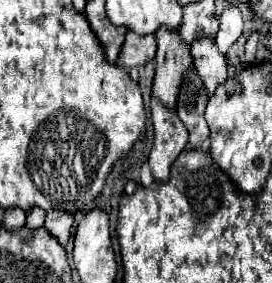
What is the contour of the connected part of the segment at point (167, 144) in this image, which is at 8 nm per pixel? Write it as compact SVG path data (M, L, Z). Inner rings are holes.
M152 98L150 110L154 122L154 146L148 164L154 180L166 182L166 178L170 178L170 166L174 164L176 156L180 156L182 150L186 150L188 132L182 120L176 116L176 112L158 104L156 98Z

